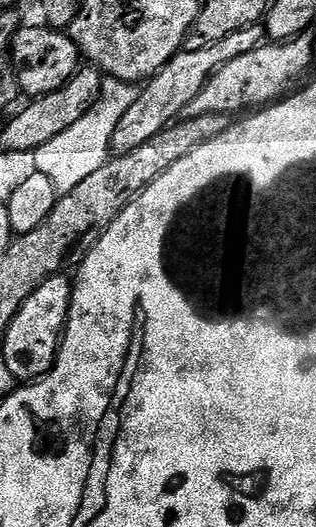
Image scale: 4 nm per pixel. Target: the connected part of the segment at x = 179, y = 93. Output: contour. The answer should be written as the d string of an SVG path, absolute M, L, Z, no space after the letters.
M260 24L235 31L227 35L227 39L219 39L206 49L185 49L176 53L168 63L140 86L135 103L123 114L119 127L115 127L115 135L111 144L114 154L120 155L135 151L135 147L143 147L147 139L155 139L178 120L188 110L191 99L203 91L207 79L223 63L231 63L231 59L239 59L239 55L247 55L247 51L255 51L266 40L267 34Z

